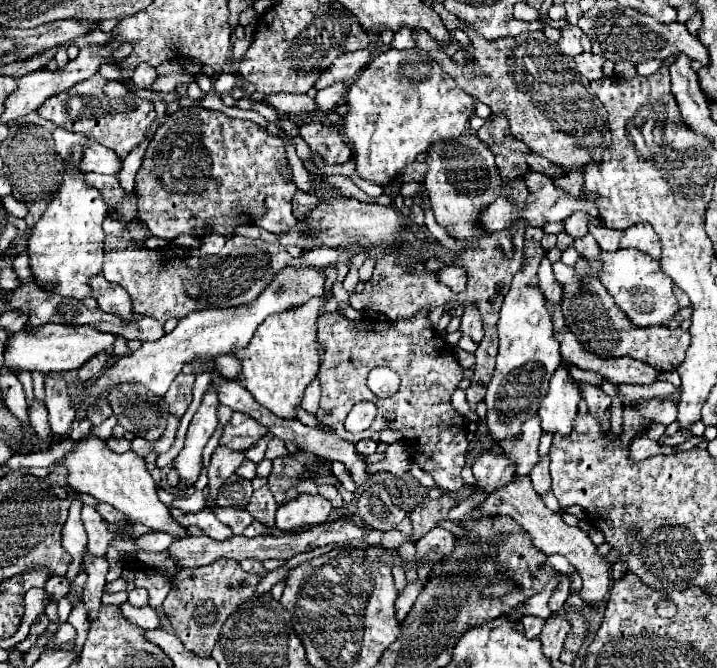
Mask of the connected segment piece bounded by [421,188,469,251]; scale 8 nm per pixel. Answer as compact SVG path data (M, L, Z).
M423 188L423 196L421 196L425 207L423 208L425 214L424 224L427 227L428 231L432 235L433 239L439 242L441 245L446 247L447 249L453 250L462 250L469 246L467 242L459 242L454 238L451 238L445 229L436 222L433 210L431 208L431 204L429 201L428 192L425 188Z

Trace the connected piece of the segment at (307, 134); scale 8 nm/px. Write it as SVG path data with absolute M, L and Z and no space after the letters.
M311 122L311 124L299 126L299 132L301 132L303 140L309 144L309 148L313 152L319 152L325 158L325 162L343 164L351 158L349 144L345 144L345 140L341 140L341 136L335 128L325 126L321 122Z

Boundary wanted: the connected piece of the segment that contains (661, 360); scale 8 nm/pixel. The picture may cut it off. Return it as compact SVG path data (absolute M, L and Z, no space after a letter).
M561 260L553 264L553 272L557 282L563 286L563 316L569 330L577 336L585 350L591 350L601 358L621 358L631 356L643 364L657 368L659 372L671 372L681 366L685 360L685 352L691 344L691 336L683 328L637 328L629 322L629 318L613 304L613 298L597 284L597 280L577 280L571 266L565 266Z

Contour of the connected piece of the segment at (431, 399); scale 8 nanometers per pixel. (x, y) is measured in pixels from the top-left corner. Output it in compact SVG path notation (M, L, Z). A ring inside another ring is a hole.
M325 312L317 320L317 336L325 346L325 360L319 368L321 382L321 408L317 410L317 420L335 430L339 438L349 442L359 442L371 438L383 428L399 430L413 450L413 460L433 476L435 484L447 492L457 492L463 486L461 470L465 466L467 452L467 422L451 406L451 394L463 378L463 368L453 356L451 346L431 328L427 312L403 322L379 322L375 318L347 320L337 312ZM375 366L388 366L401 379L397 393L380 400L367 398L373 396L367 390L367 374ZM347 396L347 400L343 398ZM343 398L343 400L339 400ZM359 400L371 400L377 407L377 416L373 424L361 433L350 433L343 428L343 422L349 410ZM394 412L397 416L393 422L387 422L385 415Z

